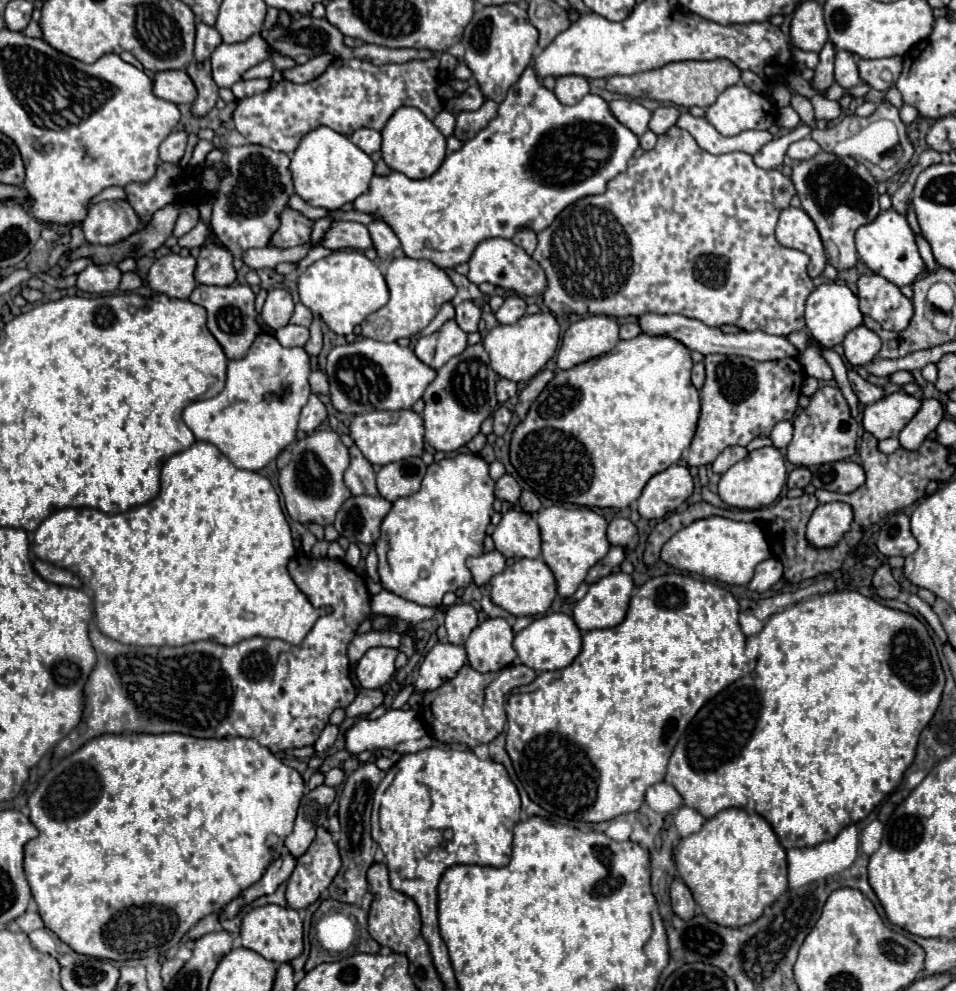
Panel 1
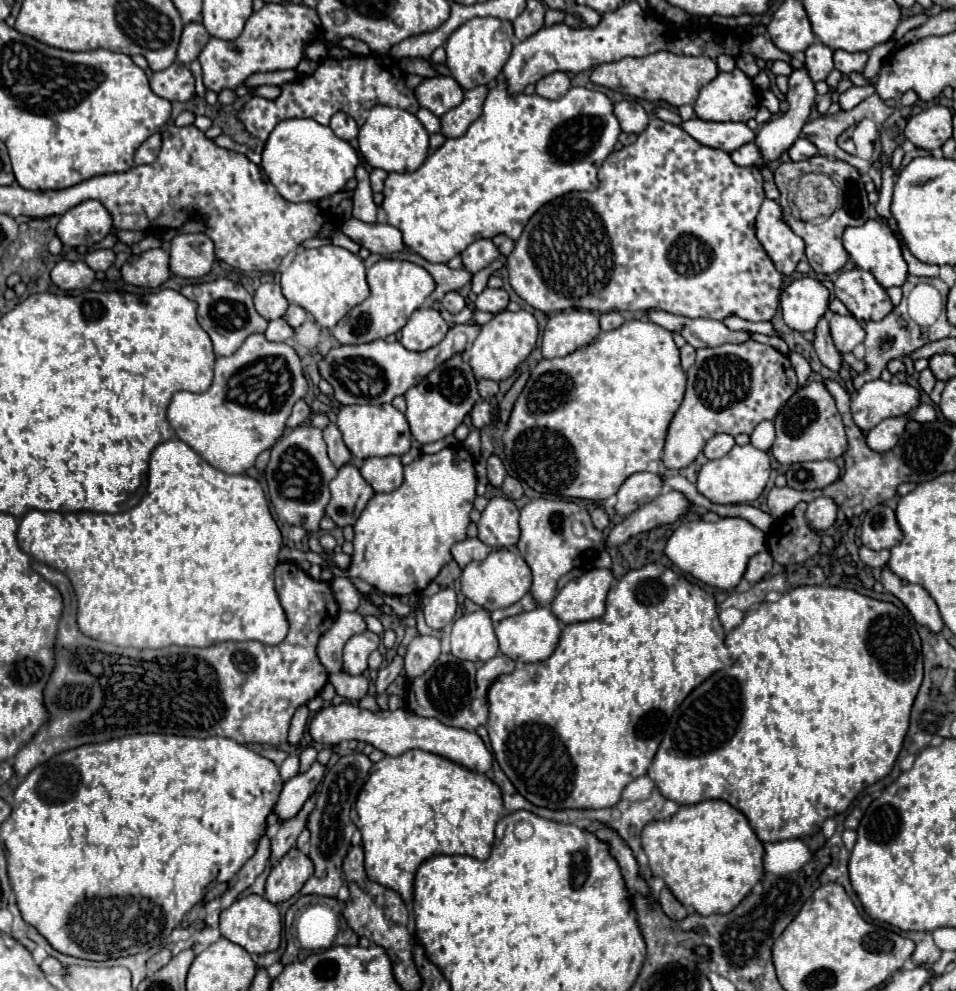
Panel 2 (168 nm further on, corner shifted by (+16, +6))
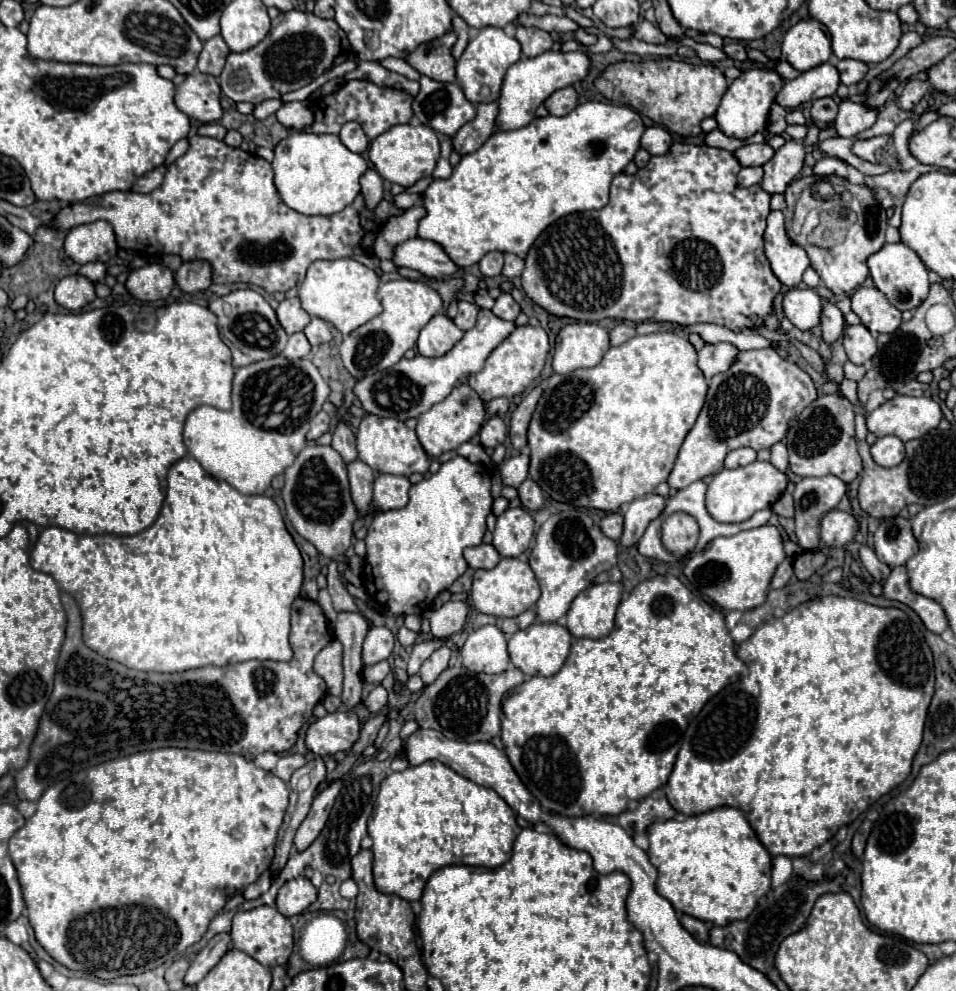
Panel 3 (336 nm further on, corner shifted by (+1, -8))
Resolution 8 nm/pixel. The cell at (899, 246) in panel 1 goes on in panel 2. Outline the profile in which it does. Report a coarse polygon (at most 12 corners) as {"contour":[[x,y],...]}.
{"contour":[[868,220],[844,230],[844,248],[882,288],[908,264],[892,230]]}

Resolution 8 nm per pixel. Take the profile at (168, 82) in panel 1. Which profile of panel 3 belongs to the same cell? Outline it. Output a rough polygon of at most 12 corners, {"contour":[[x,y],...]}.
{"contour":[[189,74],[175,90],[175,106],[199,122],[223,114],[211,76]]}

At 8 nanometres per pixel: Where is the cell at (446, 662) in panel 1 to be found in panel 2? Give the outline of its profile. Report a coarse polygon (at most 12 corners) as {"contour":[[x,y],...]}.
{"contour":[[416,636],[406,650],[408,678],[424,674],[440,656],[436,636]]}

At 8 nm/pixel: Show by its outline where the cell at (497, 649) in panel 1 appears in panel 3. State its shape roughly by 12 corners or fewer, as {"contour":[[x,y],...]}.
{"contour":[[497,626],[473,630],[461,650],[471,672],[501,674],[507,640]]}

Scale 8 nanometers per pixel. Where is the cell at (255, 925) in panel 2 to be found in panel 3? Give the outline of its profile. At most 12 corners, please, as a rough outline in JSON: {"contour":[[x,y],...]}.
{"contour":[[275,908],[237,912],[233,948],[267,968],[293,952],[293,926]]}

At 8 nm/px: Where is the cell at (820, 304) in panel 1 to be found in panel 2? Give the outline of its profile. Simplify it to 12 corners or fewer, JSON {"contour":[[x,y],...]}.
{"contour":[[808,276],[780,294],[784,322],[814,330],[828,310],[828,294]]}

